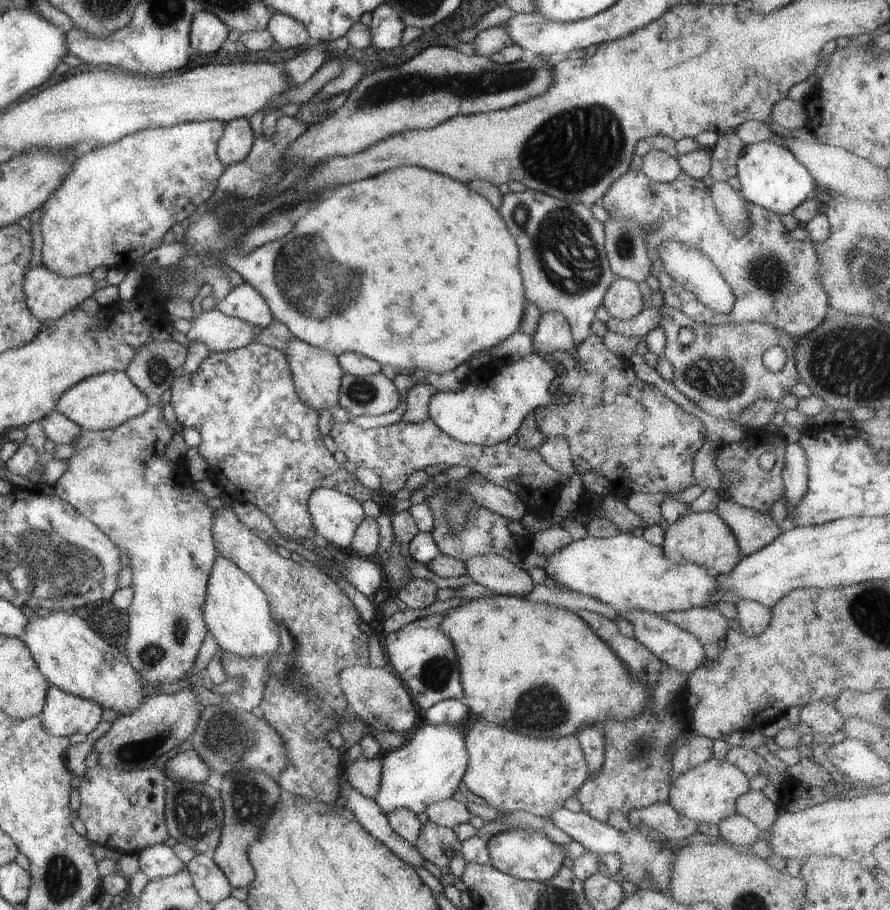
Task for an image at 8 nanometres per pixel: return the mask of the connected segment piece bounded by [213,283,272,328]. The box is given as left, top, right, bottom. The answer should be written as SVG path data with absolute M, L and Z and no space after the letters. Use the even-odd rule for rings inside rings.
M241 283L231 289L213 306L225 316L239 318L251 326L266 327L271 323L271 313L263 297L247 283Z

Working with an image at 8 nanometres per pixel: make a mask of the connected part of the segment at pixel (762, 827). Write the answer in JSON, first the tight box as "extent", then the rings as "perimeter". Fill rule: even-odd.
{"extent":[735,790,780,833],"perimeter":[[[748,790],[744,792],[735,802],[736,813],[746,816],[753,826],[762,833],[769,829],[772,822],[779,815],[780,811],[774,803],[769,801],[760,790]]]}

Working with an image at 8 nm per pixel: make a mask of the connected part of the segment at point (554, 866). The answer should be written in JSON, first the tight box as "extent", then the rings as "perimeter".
{"extent":[486,826,565,882],"perimeter":[[[529,826],[513,827],[493,834],[486,841],[490,865],[493,868],[524,881],[545,882],[562,867],[565,847],[551,842],[540,830]]]}

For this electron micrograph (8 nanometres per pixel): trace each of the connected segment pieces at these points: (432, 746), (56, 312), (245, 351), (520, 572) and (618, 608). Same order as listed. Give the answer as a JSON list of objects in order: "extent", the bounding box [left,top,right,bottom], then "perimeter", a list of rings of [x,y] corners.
[{"extent":[374,723,468,815],"perimeter":[[[426,723],[417,728],[405,746],[390,751],[381,759],[379,790],[374,801],[384,813],[395,808],[405,808],[416,815],[429,804],[449,799],[461,782],[468,761],[463,727],[453,724]]]},{"extent":[22,265,98,323],"perimeter":[[[43,265],[27,270],[22,282],[23,292],[26,294],[27,308],[40,323],[45,322],[45,320],[57,320],[67,310],[78,306],[86,297],[91,297],[98,285],[90,274],[69,277],[59,276],[51,270],[47,270]]]},{"extent":[170,342,371,542],"perimeter":[[[252,342],[247,346],[242,346],[236,349],[231,349],[223,352],[211,352],[205,358],[201,360],[196,370],[191,373],[178,374],[171,383],[170,386],[170,400],[173,414],[175,415],[177,424],[183,427],[191,427],[199,434],[201,442],[197,447],[199,456],[207,462],[208,478],[217,482],[223,490],[223,493],[231,501],[239,501],[240,503],[251,503],[254,504],[261,512],[267,515],[267,518],[273,523],[273,528],[278,532],[279,535],[292,541],[300,542],[302,540],[311,540],[316,535],[315,529],[311,524],[311,519],[307,510],[307,499],[314,491],[315,488],[323,487],[326,489],[336,490],[354,498],[360,503],[365,500],[370,500],[371,490],[362,486],[355,475],[351,472],[347,472],[340,463],[337,463],[333,459],[333,455],[323,445],[322,435],[319,433],[317,427],[317,418],[319,413],[313,408],[305,406],[293,386],[293,380],[291,378],[291,372],[289,372],[289,366],[287,366],[287,360],[285,360],[284,353],[275,348],[269,348],[265,344],[259,342]]]},{"extent":[465,555,533,597],"perimeter":[[[477,555],[465,560],[465,572],[471,582],[480,584],[496,595],[525,597],[533,588],[527,571],[497,555]]]},{"extent":[545,532,719,614],"perimeter":[[[621,532],[607,538],[586,535],[572,540],[561,550],[546,557],[545,576],[559,582],[565,589],[590,596],[609,604],[615,612],[644,610],[665,614],[689,608],[714,606],[711,596],[719,584],[702,566],[693,563],[675,564],[663,556],[660,546],[649,544],[638,532]]]}]

